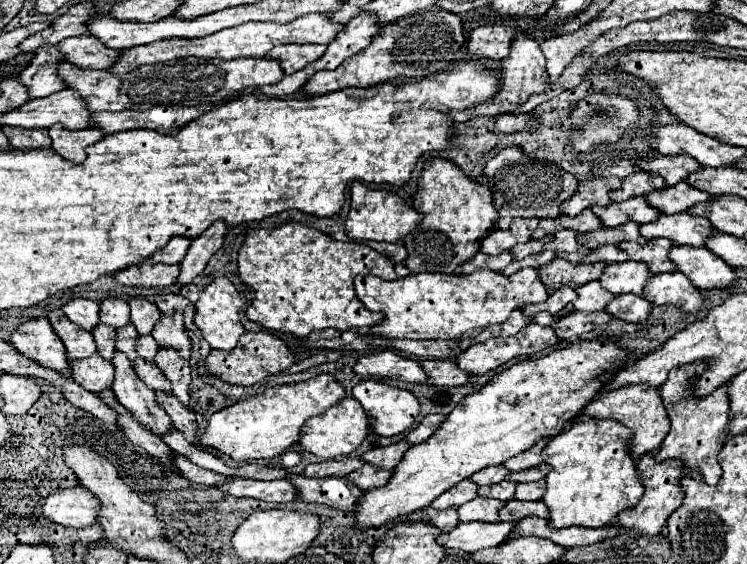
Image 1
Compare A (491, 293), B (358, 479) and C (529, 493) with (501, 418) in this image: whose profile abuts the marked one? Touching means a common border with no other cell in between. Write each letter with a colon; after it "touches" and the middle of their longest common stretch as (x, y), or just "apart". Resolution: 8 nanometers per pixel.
A: apart
B: touches (380, 485)
C: apart

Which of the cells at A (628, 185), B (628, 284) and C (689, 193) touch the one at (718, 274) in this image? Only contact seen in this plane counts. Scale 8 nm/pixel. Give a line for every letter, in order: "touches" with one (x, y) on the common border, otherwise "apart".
A: apart
B: apart
C: apart

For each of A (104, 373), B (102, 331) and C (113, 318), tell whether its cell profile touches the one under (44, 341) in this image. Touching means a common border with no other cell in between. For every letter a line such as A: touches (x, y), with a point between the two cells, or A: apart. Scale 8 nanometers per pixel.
A: touches (70, 368)
B: apart
C: apart

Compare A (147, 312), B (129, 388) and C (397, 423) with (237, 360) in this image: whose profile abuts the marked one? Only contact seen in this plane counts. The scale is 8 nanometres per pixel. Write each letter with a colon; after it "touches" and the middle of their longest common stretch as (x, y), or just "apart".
A: apart
B: apart
C: apart

